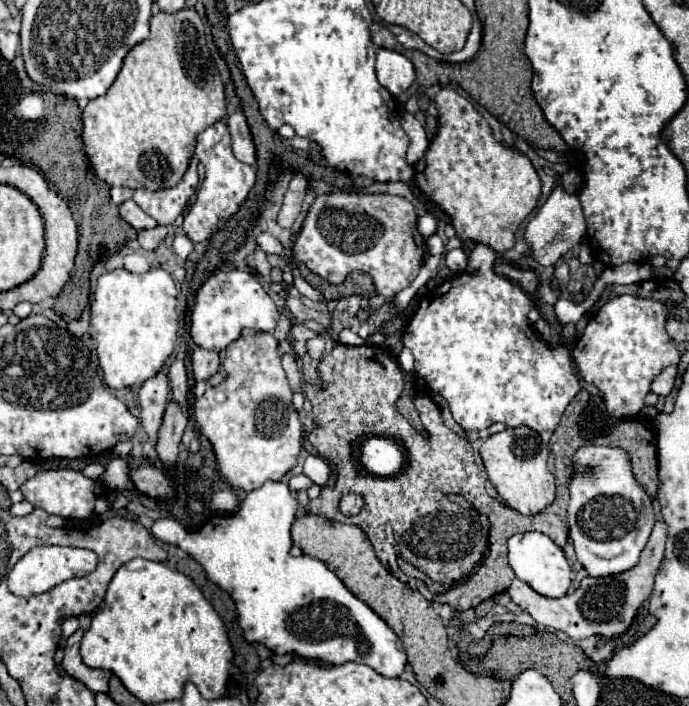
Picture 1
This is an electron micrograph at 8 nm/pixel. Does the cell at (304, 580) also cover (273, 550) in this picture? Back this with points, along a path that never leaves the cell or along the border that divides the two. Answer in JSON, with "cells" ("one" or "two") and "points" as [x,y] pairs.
{"cells":"one","points":[[291,576]]}

